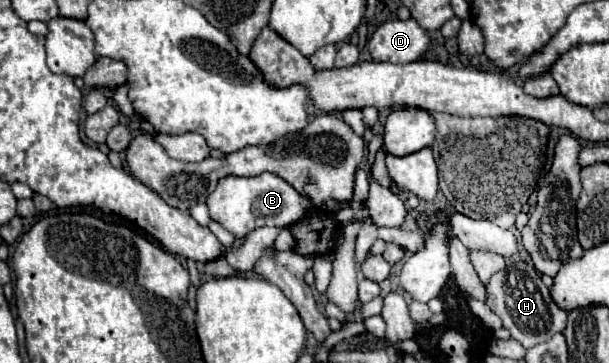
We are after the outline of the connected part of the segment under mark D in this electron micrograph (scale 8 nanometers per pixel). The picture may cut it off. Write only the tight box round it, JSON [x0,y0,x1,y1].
[368,19,430,63]

